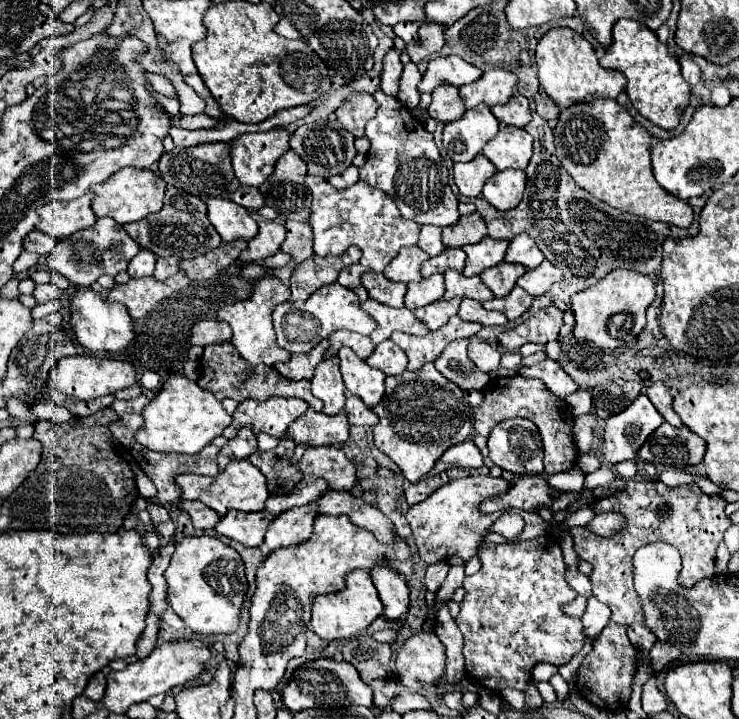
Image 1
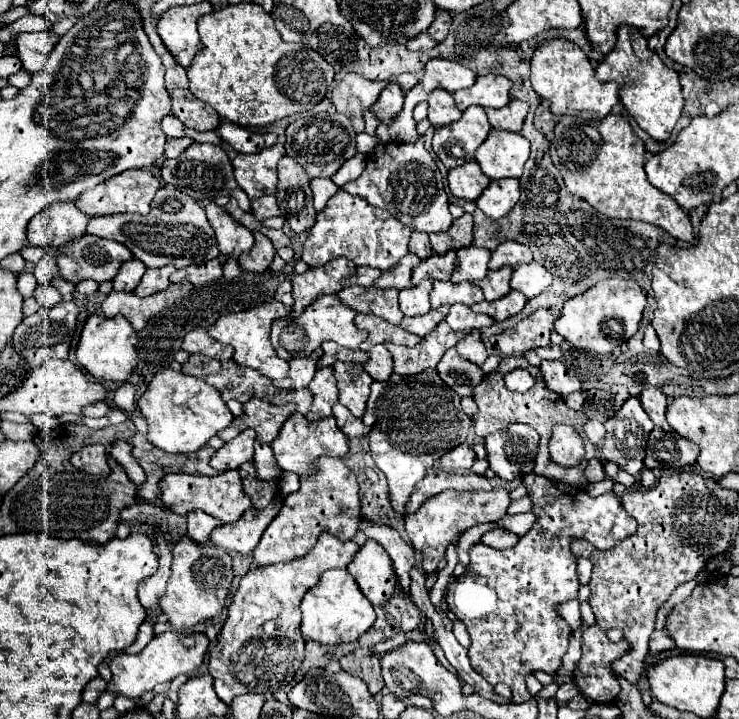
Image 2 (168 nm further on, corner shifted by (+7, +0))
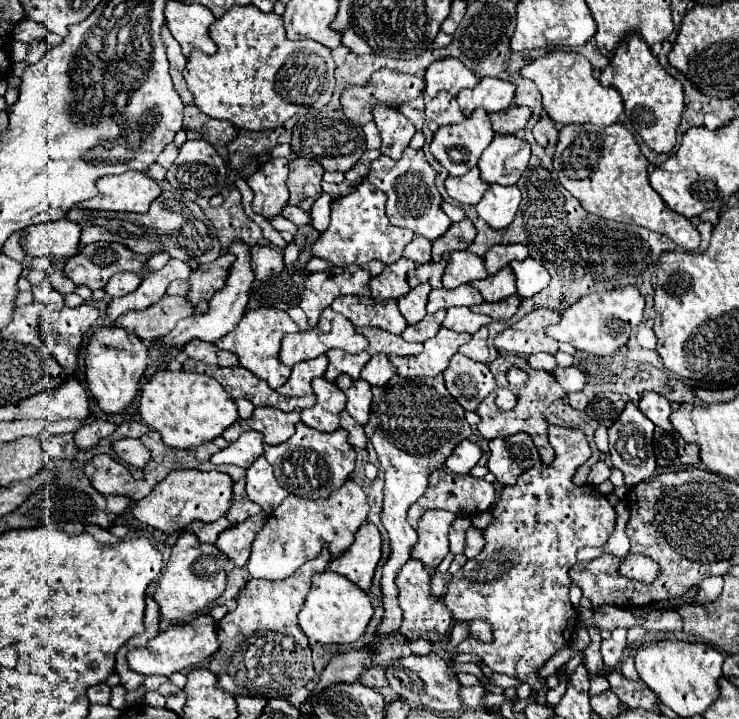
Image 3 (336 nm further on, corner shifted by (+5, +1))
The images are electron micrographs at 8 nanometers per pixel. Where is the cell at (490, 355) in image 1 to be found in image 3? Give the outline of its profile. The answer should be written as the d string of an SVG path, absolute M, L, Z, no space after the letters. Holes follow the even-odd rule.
M487 327L479 329L473 339L465 345L459 347L459 353L463 353L465 357L473 359L473 361L487 361L487 355L489 355L489 349L487 349Z

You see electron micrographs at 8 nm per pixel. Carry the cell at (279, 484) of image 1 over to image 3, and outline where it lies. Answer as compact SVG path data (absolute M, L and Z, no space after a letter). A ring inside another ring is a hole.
M239 479L235 485L233 485L233 505L231 505L231 511L227 513L227 519L235 525L235 523L241 523L245 521L247 517L253 517L257 513L261 513L261 507L255 505L247 493L245 493L245 479Z

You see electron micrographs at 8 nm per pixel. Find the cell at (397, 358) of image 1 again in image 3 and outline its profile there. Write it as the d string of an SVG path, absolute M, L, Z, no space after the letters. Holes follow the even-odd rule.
M377 353L371 357L371 361L363 367L361 377L371 385L385 385L395 375L395 367L391 367L387 355Z

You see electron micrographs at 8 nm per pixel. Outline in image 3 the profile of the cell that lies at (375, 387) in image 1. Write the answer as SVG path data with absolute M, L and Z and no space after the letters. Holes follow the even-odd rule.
M339 375L337 387L347 395L347 411L349 415L365 425L369 419L369 407L371 407L371 385L363 379L353 379L351 375Z

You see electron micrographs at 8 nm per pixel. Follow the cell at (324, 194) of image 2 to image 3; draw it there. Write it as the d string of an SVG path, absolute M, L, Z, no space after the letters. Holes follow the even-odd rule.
M321 193L321 197L313 203L313 209L311 209L311 225L317 229L317 231L325 231L327 223L329 223L329 205L331 205L333 197L329 193Z

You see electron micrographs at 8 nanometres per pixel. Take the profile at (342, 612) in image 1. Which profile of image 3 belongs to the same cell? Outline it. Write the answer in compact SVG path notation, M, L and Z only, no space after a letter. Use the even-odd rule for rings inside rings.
M327 569L313 577L311 591L303 603L303 609L299 611L299 625L303 633L317 643L353 643L365 635L365 627L371 617L373 605L369 595L347 577Z

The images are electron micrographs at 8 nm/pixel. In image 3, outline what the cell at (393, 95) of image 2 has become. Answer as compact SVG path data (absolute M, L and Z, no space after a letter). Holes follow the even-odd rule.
M377 105L373 109L373 117L383 139L381 153L391 159L399 159L403 155L403 149L409 145L411 137L417 131L415 125L401 113L401 109L387 105Z

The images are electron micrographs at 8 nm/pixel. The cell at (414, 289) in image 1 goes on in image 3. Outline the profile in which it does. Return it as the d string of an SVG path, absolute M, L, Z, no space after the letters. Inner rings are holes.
M423 283L399 299L399 311L403 313L407 323L417 323L425 317L425 303L427 303L429 291L431 291L431 285Z

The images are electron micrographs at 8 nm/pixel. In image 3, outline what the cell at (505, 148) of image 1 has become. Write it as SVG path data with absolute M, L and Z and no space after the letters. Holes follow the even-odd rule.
M495 135L479 159L481 179L485 183L515 185L529 163L531 147L515 135Z

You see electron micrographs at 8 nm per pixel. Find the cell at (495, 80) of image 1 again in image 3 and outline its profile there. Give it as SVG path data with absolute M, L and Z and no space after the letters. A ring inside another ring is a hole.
M483 77L477 83L477 87L459 91L457 101L459 101L459 107L465 113L465 117L469 117L479 107L489 113L511 107L513 93L515 93L515 87L511 83L507 83L503 79L495 79L495 77Z

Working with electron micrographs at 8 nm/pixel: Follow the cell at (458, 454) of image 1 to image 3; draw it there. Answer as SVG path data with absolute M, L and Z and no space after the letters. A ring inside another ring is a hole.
M463 441L463 443L459 443L459 447L455 447L455 451L447 457L445 467L447 467L449 471L453 471L453 473L463 475L463 473L469 473L469 471L477 465L479 459L481 459L481 449L479 449L475 443L471 443L471 441Z

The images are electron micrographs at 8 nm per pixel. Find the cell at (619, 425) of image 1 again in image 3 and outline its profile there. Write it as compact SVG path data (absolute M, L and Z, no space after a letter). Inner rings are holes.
M627 403L627 407L619 415L619 419L609 427L609 459L611 459L613 467L623 471L625 485L629 489L635 487L637 483L645 481L645 479L651 479L657 471L655 453L653 453L653 447L651 447L653 427L655 425L633 403Z

